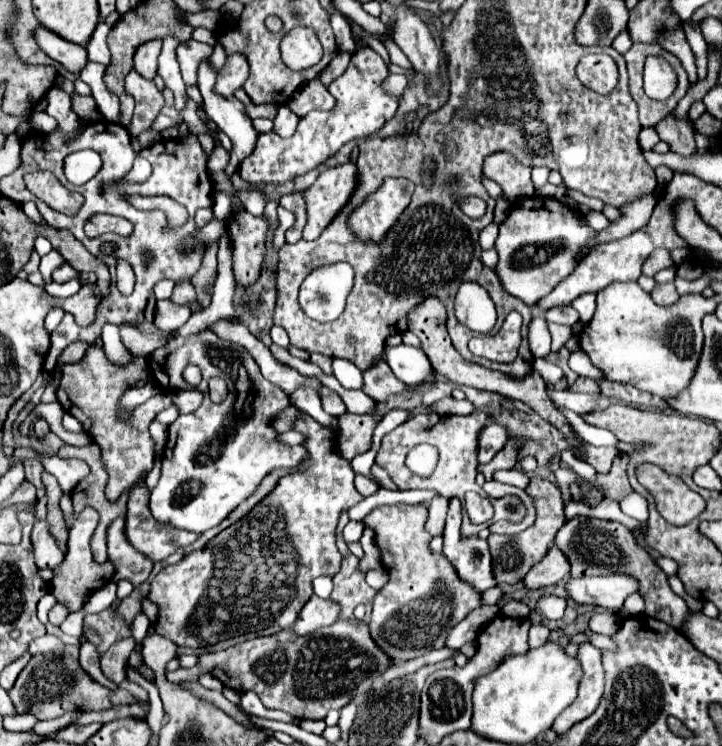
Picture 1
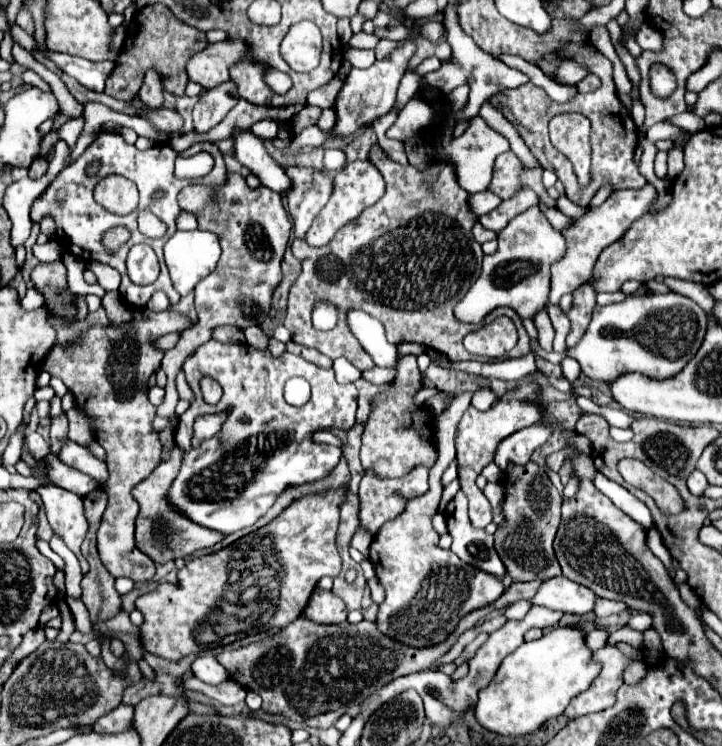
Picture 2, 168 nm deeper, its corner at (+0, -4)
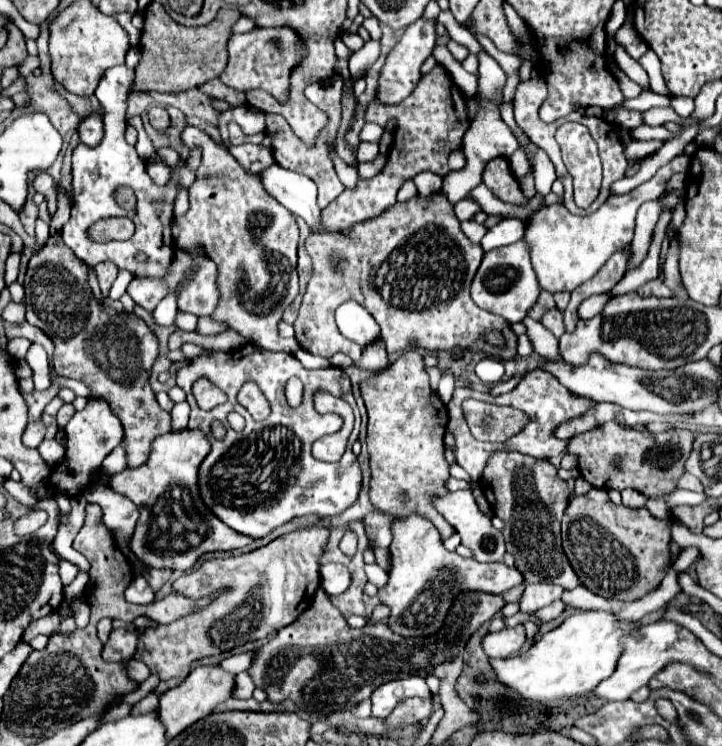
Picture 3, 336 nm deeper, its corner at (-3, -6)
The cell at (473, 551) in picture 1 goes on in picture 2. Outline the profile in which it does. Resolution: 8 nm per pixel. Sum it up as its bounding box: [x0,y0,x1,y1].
[444,492,506,580]

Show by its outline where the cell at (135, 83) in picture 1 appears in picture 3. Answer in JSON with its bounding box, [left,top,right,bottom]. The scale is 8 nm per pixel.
[173,126,299,354]

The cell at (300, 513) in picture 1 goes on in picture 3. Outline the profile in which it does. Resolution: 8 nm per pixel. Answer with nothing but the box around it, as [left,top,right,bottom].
[133,528,327,680]

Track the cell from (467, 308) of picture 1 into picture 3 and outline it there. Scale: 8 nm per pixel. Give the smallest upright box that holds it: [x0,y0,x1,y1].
[471,240,539,322]

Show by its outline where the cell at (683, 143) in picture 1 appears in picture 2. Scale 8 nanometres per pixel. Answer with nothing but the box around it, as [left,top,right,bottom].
[668,146,684,178]

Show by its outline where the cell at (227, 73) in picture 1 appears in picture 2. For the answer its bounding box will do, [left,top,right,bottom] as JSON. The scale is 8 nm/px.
[192,80,240,132]

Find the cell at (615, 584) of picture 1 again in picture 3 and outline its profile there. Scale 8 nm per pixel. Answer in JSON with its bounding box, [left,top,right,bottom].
[519,584,563,612]

